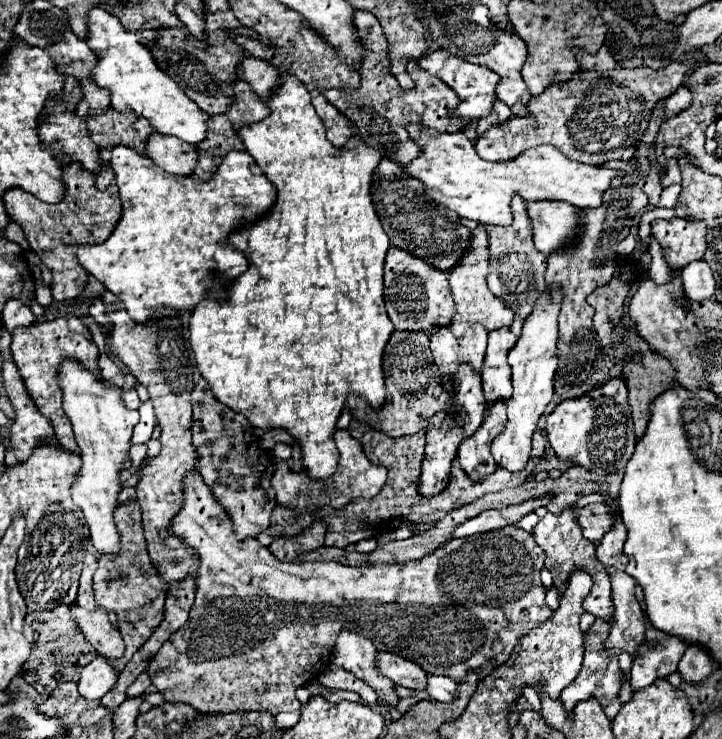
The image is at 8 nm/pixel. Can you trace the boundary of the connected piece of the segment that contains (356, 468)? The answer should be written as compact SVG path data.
M338 429L334 433L334 441L340 451L340 461L338 461L336 473L328 479L314 479L308 473L294 473L286 461L276 461L272 487L276 491L276 499L280 505L288 505L288 507L296 507L296 509L304 511L304 509L316 509L316 505L342 507L342 505L350 503L352 499L378 495L382 485L386 483L388 471L384 467L376 467L374 463L370 463L362 451L360 441L354 439L346 429Z

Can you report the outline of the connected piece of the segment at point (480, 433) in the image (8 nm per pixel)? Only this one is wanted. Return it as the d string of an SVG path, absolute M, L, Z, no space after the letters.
M486 419L474 435L462 441L458 449L460 465L472 479L480 479L482 475L492 473L496 469L496 463L490 453L490 445L492 445L492 439L498 435L500 427L502 427L502 421Z

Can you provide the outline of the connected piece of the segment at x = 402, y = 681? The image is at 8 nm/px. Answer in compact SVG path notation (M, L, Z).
M378 651L376 669L380 675L392 679L396 685L402 685L408 689L424 689L426 671L404 657L398 657L388 651Z

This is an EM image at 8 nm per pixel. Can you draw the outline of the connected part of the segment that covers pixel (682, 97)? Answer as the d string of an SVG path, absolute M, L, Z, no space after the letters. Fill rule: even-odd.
M682 85L682 87L678 87L676 93L672 93L672 95L666 99L666 103L664 103L666 117L672 117L672 115L680 113L680 111L682 111L684 107L688 107L688 105L690 105L690 91Z

